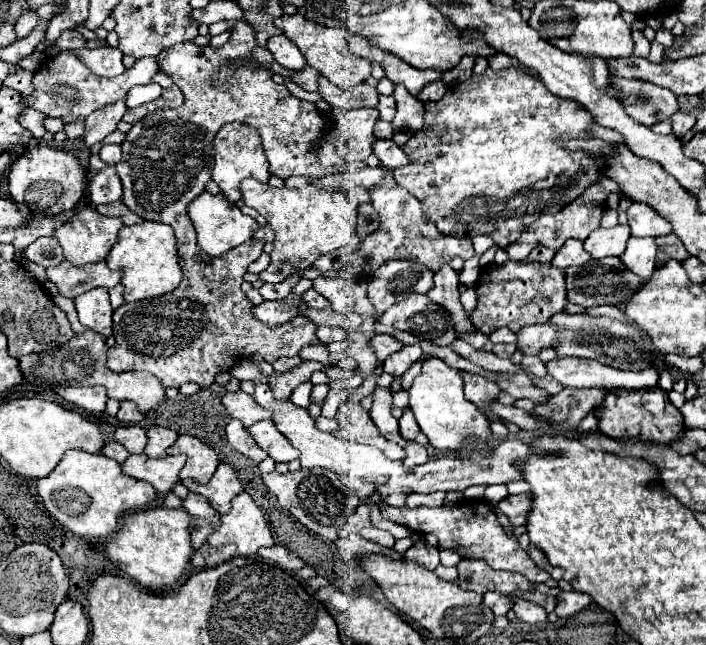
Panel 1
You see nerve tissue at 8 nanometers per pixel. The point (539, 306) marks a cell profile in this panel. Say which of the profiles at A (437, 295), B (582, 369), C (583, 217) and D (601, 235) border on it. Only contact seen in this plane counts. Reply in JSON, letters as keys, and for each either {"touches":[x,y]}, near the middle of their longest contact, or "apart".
{"A":{"touches":[471,322]},"B":"apart","C":{"touches":[531,251]},"D":"apart"}

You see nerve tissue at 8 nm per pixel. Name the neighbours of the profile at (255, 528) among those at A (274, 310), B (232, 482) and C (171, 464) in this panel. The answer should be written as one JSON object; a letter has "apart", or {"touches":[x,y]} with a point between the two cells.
{"A":"apart","B":{"touches":[231,503]},"C":"apart"}

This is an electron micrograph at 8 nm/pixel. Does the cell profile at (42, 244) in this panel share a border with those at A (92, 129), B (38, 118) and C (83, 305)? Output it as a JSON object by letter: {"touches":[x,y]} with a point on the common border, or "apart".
{"A":"apart","B":"apart","C":"apart"}

